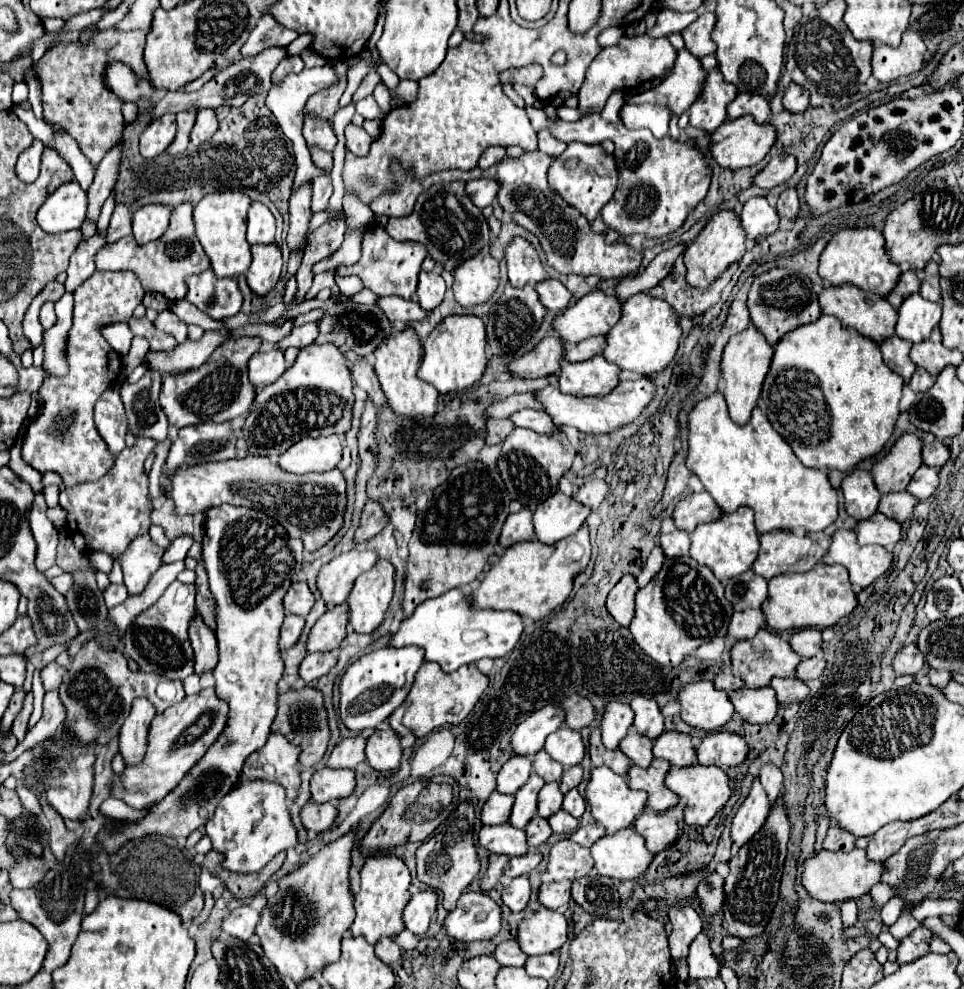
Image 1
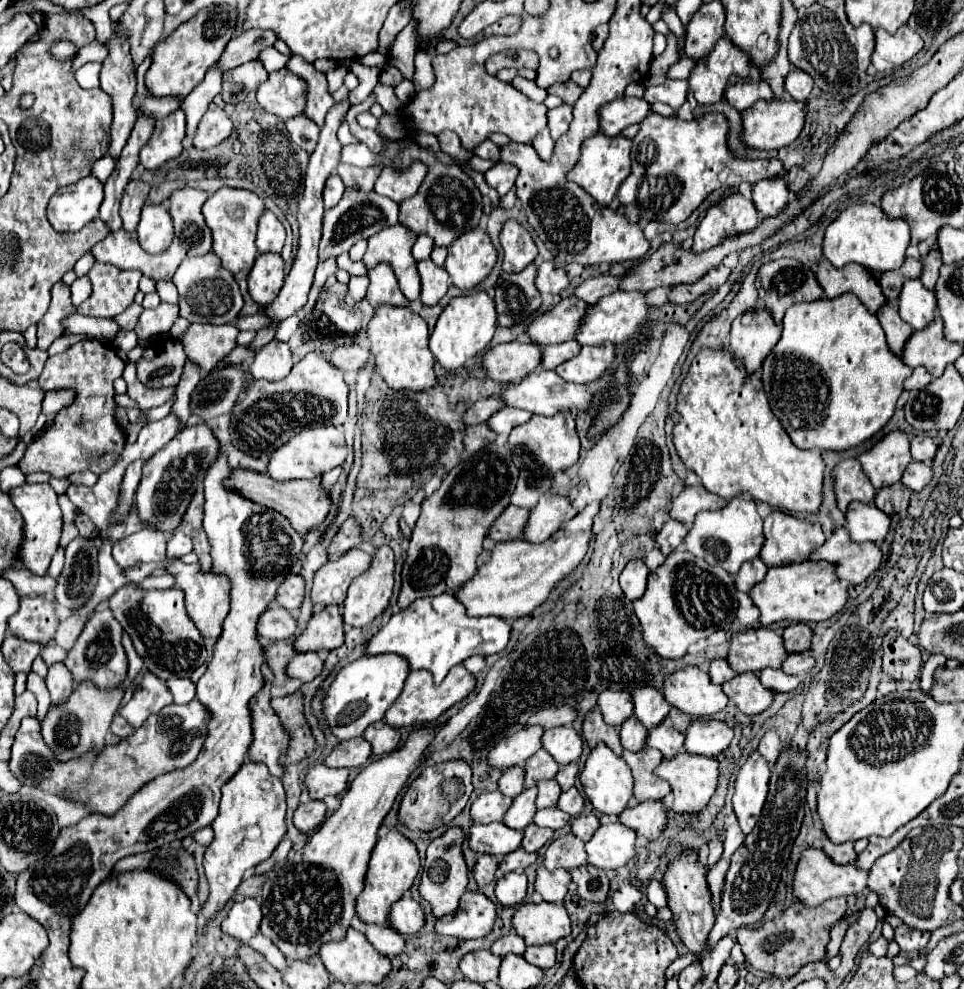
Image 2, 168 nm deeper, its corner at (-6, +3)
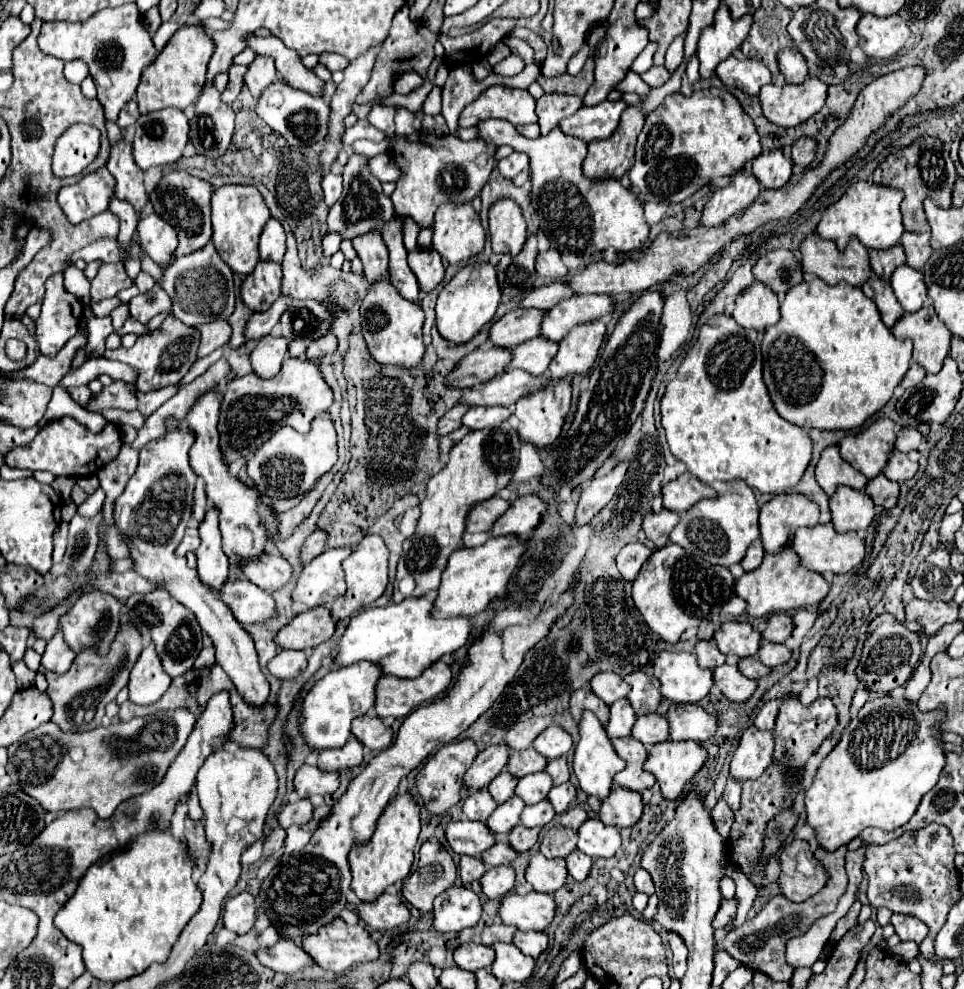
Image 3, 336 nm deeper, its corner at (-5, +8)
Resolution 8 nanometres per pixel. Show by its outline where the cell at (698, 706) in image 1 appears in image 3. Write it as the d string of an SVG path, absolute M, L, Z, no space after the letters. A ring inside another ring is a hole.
M662 652L654 660L654 676L662 684L662 696L674 704L696 704L714 686L712 672L700 668L688 652Z

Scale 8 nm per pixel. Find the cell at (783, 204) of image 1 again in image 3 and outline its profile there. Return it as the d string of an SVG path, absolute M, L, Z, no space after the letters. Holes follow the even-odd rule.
M800 138L792 146L792 162L798 168L808 168L816 154L816 140L812 138Z

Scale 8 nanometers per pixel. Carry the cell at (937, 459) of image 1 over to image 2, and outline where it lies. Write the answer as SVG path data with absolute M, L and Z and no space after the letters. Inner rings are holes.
M915 433L911 439L911 457L913 461L931 461L935 457L937 445L927 433Z

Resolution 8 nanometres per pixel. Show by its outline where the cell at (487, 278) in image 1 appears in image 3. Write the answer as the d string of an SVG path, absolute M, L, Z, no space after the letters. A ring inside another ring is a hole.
M442 204L434 218L432 244L448 264L476 258L486 244L486 232L472 204Z

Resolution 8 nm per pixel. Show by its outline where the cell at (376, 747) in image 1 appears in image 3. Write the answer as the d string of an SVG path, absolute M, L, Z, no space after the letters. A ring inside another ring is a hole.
M374 714L356 718L352 724L352 734L370 750L384 750L392 744L394 738L392 728L384 726L384 722Z

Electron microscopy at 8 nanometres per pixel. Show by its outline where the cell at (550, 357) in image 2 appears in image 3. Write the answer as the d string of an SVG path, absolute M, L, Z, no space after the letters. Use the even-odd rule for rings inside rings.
M534 338L524 344L518 344L518 348L512 350L512 362L508 368L520 368L534 376L540 376L548 370L550 360L556 356L558 342L550 342L548 338Z

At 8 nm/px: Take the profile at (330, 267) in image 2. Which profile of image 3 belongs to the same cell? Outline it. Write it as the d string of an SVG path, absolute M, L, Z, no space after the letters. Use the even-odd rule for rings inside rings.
M332 233L328 234L322 240L322 248L324 252L324 257L326 259L330 258L334 253L340 249L340 243L342 238L339 234Z

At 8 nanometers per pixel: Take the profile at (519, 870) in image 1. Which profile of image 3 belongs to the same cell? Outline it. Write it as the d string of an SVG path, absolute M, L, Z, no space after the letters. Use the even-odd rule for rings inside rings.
M498 834L498 840L494 844L494 848L482 852L482 862L488 866L488 868L494 868L494 866L500 866L500 864L510 864L512 860L518 858L518 852L514 848L510 848L510 842L508 842L508 836L502 836Z

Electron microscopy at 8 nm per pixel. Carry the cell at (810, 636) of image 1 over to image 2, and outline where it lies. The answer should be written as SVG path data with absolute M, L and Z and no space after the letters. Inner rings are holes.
M795 623L785 627L783 631L783 645L787 653L803 653L811 645L811 629L805 623Z

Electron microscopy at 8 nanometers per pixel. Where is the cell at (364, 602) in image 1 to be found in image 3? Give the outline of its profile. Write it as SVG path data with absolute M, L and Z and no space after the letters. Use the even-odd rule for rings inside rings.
M366 536L352 550L352 556L342 562L342 568L346 572L348 592L346 592L346 596L338 598L332 606L332 616L336 620L344 620L344 618L352 616L354 612L360 612L360 610L368 608L374 600L378 600L384 594L384 590L388 586L388 556L390 556L390 550L380 536Z

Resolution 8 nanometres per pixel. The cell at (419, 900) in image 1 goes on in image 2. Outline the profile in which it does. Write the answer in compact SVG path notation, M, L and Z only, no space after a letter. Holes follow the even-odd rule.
M403 895L389 913L389 925L399 931L401 935L415 935L425 923L425 915L421 909L421 903L411 899L409 895Z

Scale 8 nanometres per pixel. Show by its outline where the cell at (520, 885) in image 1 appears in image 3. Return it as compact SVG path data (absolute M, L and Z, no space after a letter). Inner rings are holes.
M510 864L490 868L480 880L482 882L482 892L488 898L504 898L508 892L512 892L514 880L516 880L516 872Z

